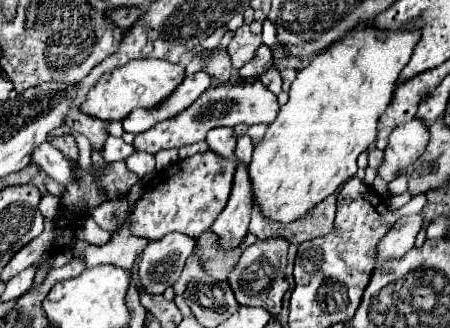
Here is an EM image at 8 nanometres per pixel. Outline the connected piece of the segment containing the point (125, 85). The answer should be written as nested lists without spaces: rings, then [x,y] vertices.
[[[132,60],[114,70],[108,80],[100,78],[80,108],[82,112],[102,120],[124,120],[124,116],[136,108],[156,108],[182,84],[184,76],[184,68],[180,64],[168,64],[168,60]]]

